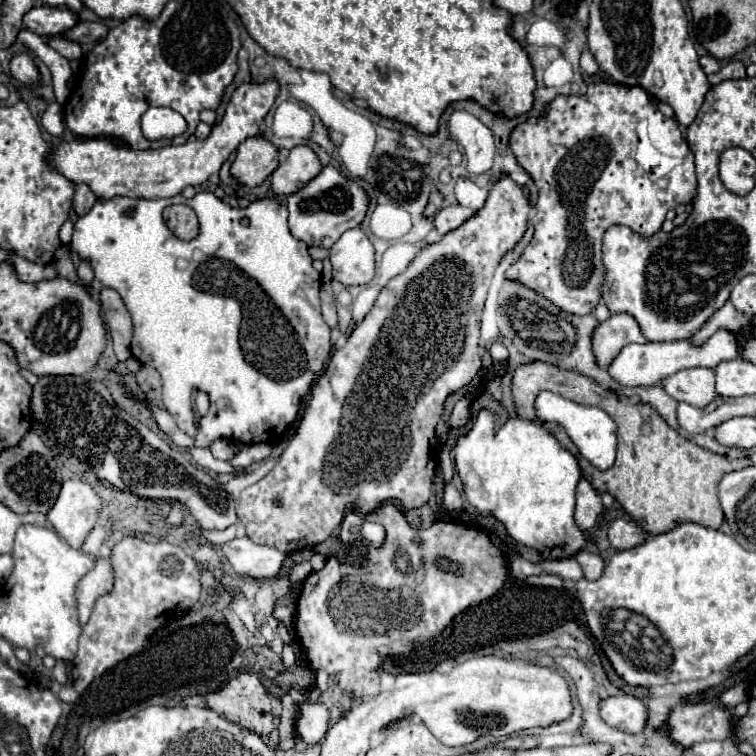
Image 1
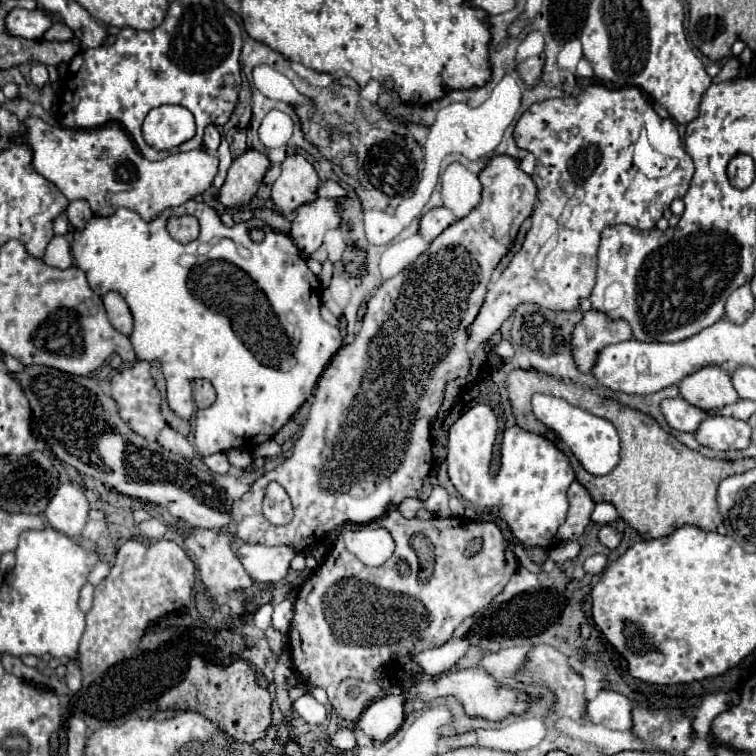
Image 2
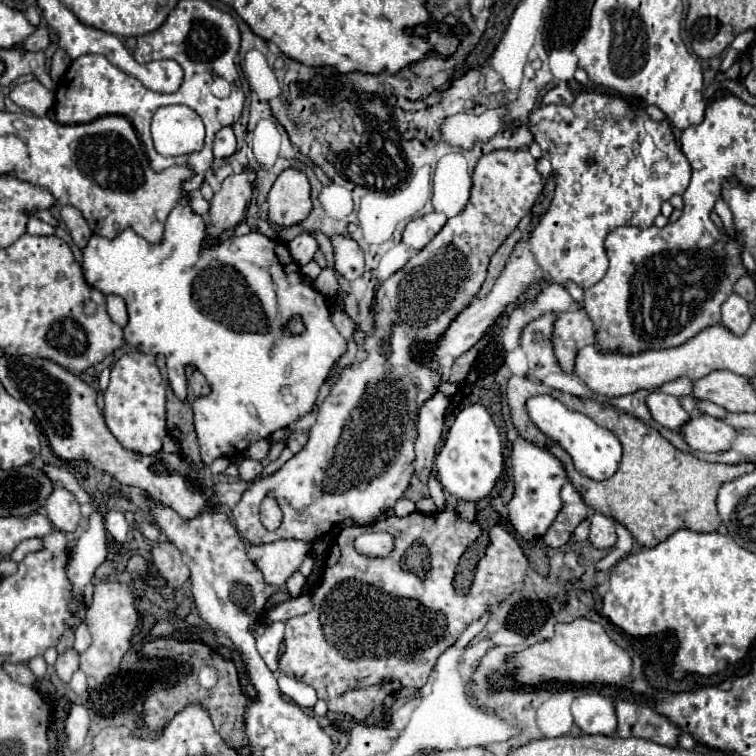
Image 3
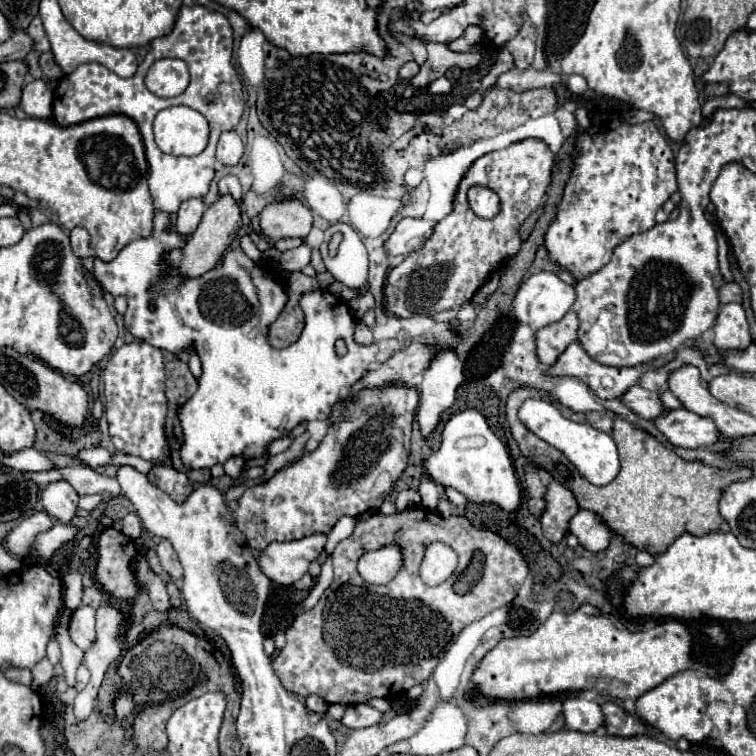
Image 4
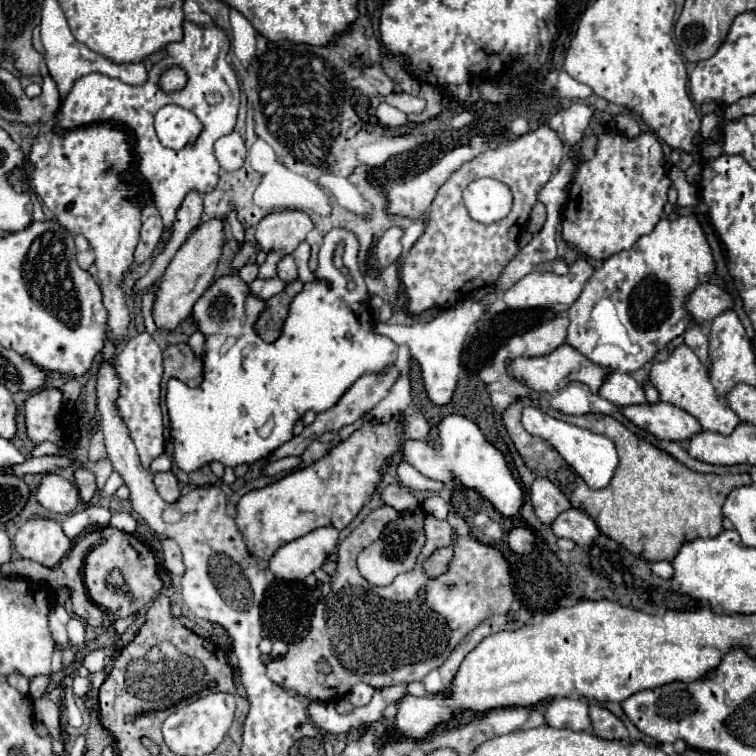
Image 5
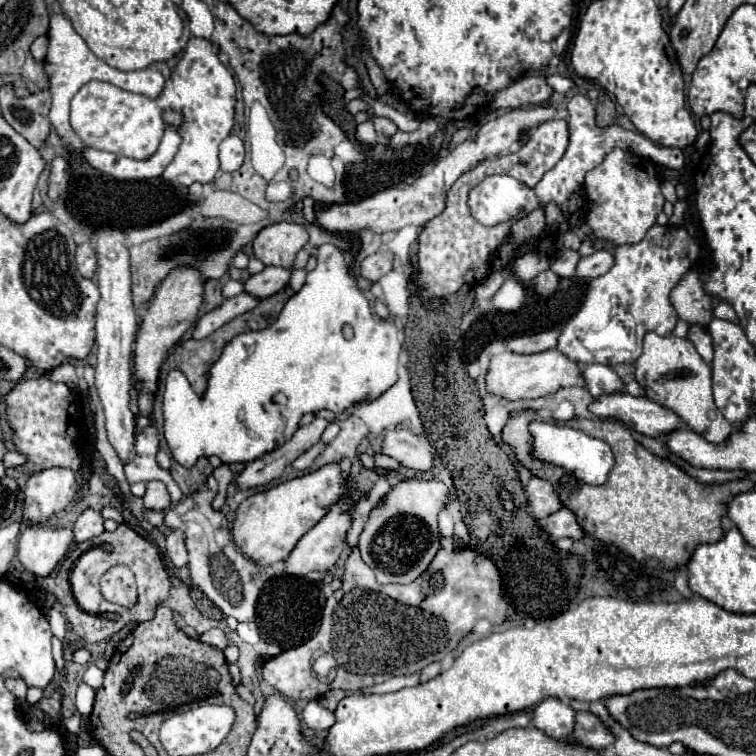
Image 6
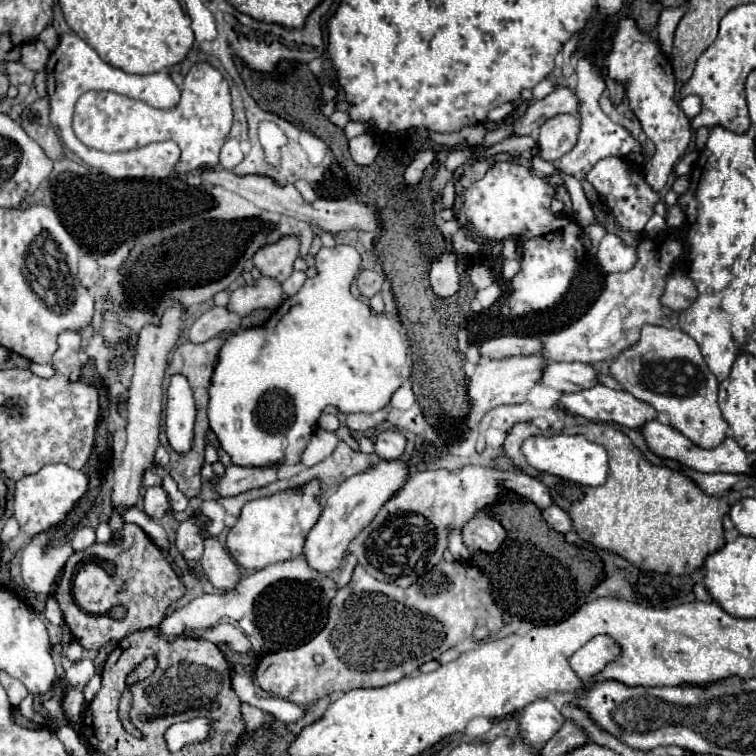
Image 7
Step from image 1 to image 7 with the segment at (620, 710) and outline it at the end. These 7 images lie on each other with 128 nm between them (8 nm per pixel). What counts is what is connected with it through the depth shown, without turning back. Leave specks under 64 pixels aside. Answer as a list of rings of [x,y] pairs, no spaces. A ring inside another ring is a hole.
[[[538,698],[522,708],[518,716],[520,738],[528,746],[540,746],[544,740],[550,740],[560,730],[560,724],[564,724],[560,710],[544,698]]]

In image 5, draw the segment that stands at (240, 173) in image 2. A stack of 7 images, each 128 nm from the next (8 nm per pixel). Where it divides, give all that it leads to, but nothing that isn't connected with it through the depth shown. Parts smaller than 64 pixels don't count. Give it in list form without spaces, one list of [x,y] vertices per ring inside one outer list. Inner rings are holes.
[[[210,220],[200,224],[180,246],[172,262],[168,264],[156,292],[156,300],[152,306],[152,318],[158,330],[174,332],[190,314],[196,304],[196,300],[208,290],[208,286],[214,280],[216,264],[222,254],[222,246],[226,242],[226,226],[220,220]]]

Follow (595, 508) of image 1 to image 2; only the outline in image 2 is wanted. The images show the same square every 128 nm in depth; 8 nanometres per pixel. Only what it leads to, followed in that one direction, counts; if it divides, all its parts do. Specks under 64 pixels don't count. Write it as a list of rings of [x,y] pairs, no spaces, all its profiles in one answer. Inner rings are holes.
[[[578,482],[570,484],[568,502],[570,502],[570,508],[568,508],[566,522],[558,528],[558,534],[556,534],[556,540],[560,544],[568,544],[576,540],[584,532],[584,528],[590,524],[590,514],[594,510],[592,498]]]

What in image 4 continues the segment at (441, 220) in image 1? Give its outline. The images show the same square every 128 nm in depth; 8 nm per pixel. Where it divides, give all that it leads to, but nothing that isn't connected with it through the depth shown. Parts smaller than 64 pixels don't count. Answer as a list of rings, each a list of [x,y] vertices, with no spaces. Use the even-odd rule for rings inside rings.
[[[402,218],[390,238],[384,242],[388,256],[408,256],[410,252],[424,246],[432,234],[434,224],[422,218]]]

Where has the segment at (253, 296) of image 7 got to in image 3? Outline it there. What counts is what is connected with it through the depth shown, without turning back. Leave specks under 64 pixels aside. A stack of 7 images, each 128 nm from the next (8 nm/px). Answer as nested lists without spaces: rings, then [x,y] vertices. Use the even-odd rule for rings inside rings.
[[[300,234],[292,242],[288,242],[288,250],[290,250],[292,260],[298,266],[304,266],[304,264],[308,264],[312,260],[314,252],[318,250],[318,244],[316,244],[312,234]]]

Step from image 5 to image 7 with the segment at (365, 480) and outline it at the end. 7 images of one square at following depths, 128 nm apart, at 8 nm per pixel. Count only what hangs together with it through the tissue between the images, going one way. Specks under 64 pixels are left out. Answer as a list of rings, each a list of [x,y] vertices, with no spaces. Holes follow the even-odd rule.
[[[312,480],[304,492],[278,492],[270,498],[258,498],[244,504],[238,522],[230,528],[226,550],[240,568],[260,570],[276,562],[292,560],[304,552],[304,540],[320,518],[320,484]]]

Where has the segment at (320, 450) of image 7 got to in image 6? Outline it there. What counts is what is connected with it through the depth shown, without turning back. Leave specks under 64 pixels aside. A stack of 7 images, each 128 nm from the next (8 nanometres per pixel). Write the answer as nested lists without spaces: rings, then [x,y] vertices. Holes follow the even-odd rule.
[[[320,440],[320,442],[318,442],[318,444],[314,444],[312,448],[308,448],[302,456],[298,456],[298,458],[296,458],[296,462],[294,462],[292,466],[294,466],[294,468],[298,468],[298,470],[306,470],[306,468],[310,468],[310,466],[312,466],[312,462],[314,462],[322,452],[324,452],[324,448],[326,448],[326,442],[322,442],[322,440]]]

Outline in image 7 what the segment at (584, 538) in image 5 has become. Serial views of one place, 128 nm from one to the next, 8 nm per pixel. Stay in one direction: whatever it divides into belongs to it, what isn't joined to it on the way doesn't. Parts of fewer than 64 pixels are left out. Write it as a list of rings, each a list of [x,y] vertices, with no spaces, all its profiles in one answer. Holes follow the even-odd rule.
[[[556,504],[548,506],[546,510],[542,510],[542,516],[548,522],[548,526],[554,528],[556,532],[560,532],[560,534],[566,534],[568,530],[572,530],[572,522],[570,522],[568,514],[560,506],[556,506]]]

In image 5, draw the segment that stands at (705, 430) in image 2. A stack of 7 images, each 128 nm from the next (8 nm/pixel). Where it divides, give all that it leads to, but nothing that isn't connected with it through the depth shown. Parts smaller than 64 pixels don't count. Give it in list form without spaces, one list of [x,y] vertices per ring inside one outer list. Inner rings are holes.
[[[664,402],[632,404],[632,406],[620,408],[620,412],[632,424],[654,434],[658,440],[686,442],[696,432],[702,430],[694,416],[690,416],[688,412],[684,412],[672,404],[664,404]]]

